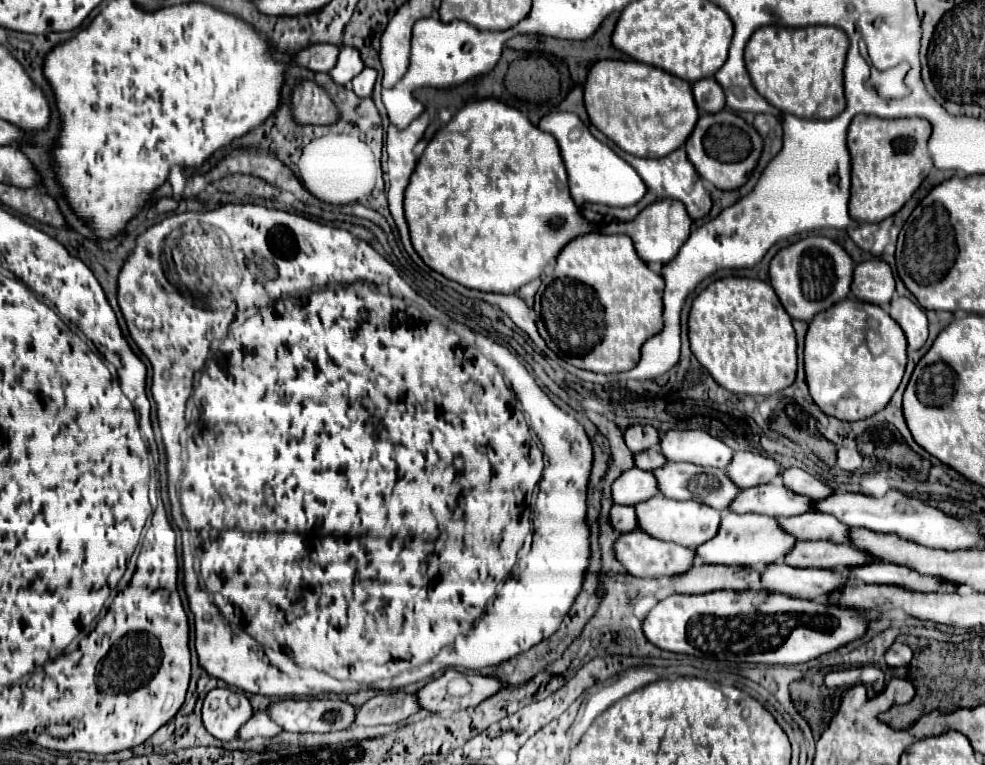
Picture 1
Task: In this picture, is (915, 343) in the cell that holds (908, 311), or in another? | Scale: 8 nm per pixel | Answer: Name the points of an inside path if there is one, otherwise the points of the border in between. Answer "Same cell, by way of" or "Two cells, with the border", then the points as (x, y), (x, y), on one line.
Same cell, by way of (910, 327)

